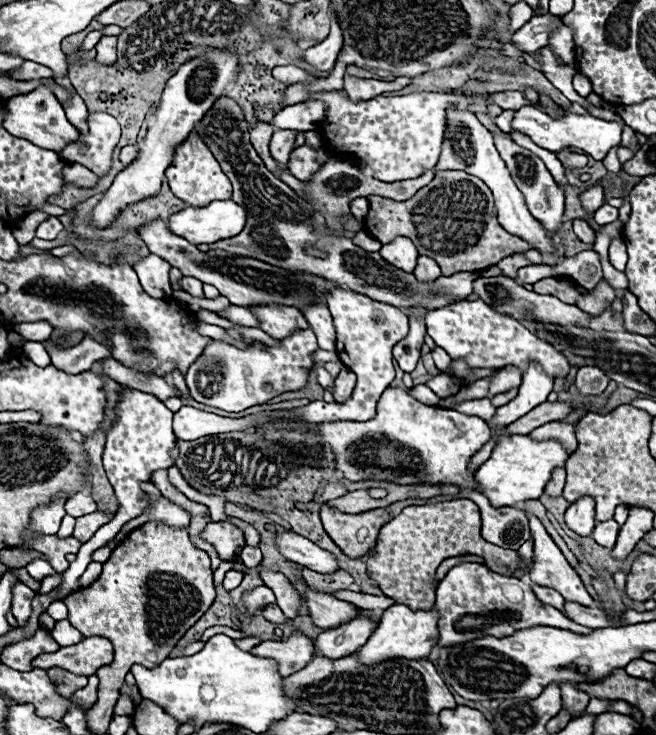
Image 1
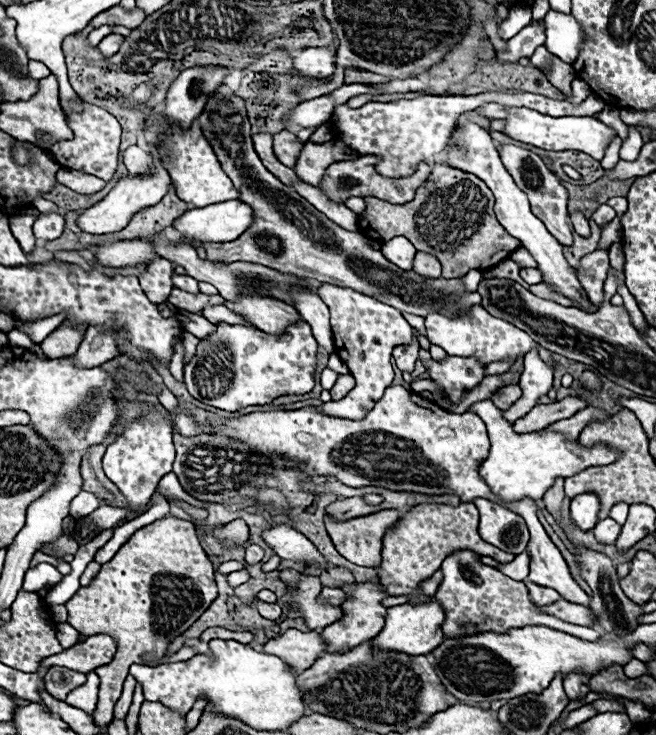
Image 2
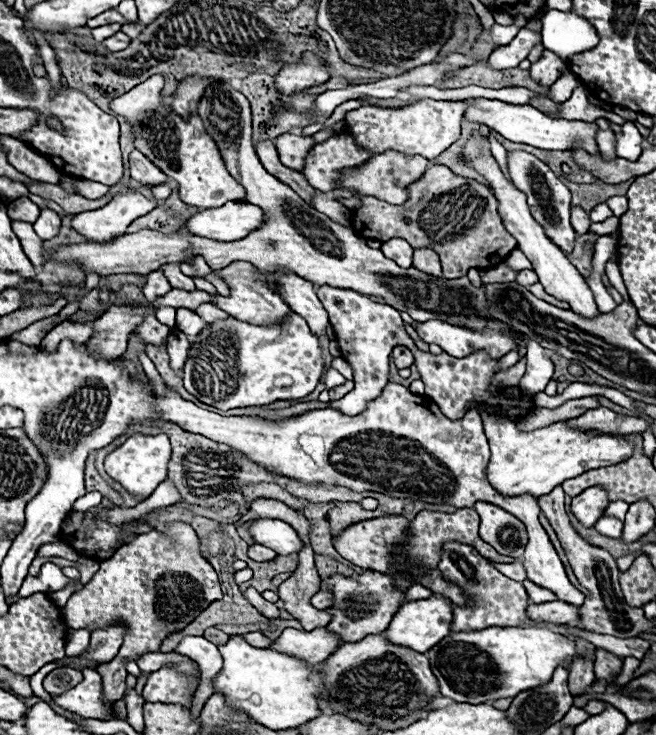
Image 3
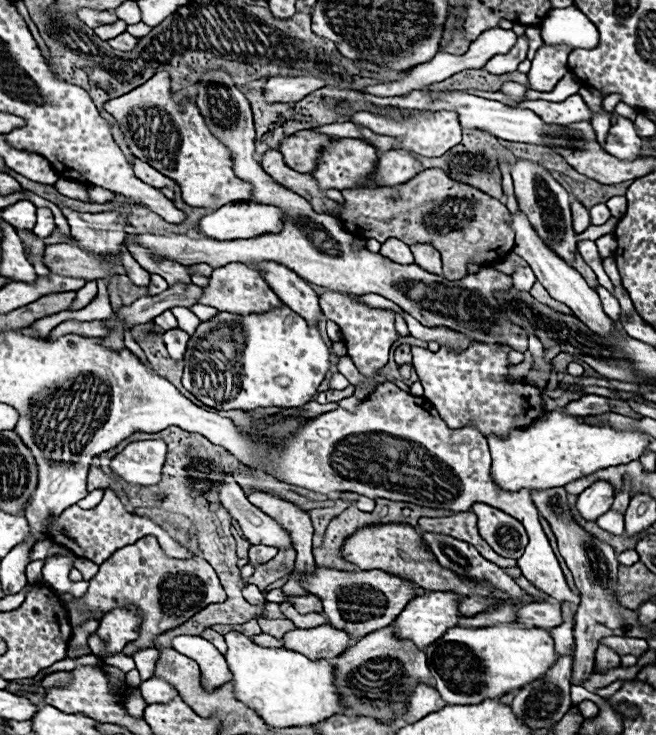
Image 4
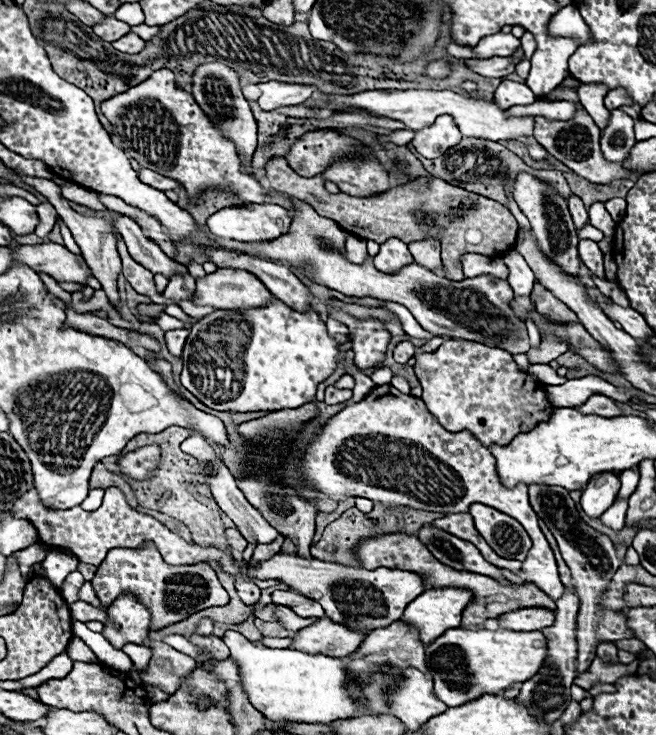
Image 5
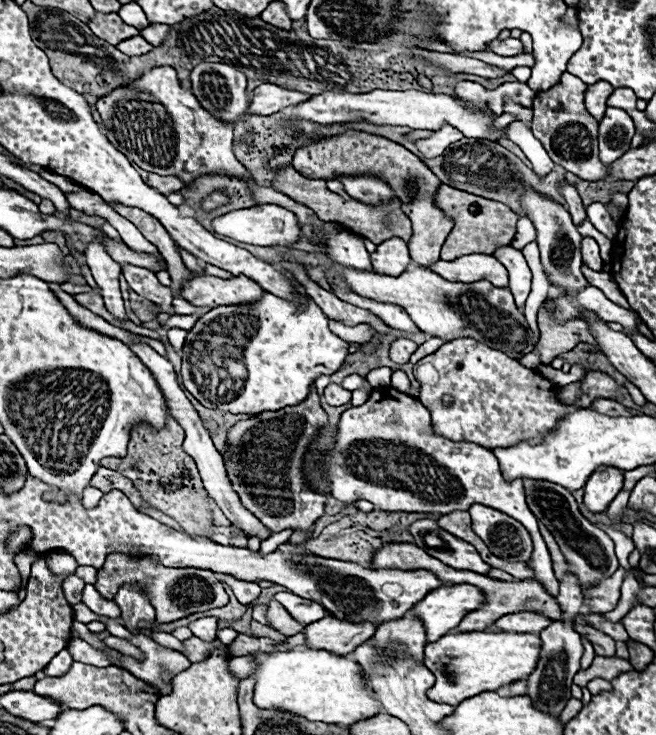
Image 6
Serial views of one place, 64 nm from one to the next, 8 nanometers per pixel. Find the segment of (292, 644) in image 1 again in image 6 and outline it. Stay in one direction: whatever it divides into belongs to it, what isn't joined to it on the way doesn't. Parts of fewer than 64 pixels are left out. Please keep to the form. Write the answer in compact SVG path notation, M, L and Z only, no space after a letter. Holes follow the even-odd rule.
M326 616L318 622L312 622L304 628L306 646L312 650L326 650L336 656L346 656L356 650L362 642L366 642L376 624L352 624L348 620L336 620Z

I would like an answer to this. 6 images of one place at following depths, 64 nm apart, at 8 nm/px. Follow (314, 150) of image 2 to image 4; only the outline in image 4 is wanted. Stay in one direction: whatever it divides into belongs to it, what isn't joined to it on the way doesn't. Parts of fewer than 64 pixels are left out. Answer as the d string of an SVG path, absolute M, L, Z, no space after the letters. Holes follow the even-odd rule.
M356 138L332 140L318 158L312 178L322 190L344 190L366 186L372 168L376 166L376 150Z

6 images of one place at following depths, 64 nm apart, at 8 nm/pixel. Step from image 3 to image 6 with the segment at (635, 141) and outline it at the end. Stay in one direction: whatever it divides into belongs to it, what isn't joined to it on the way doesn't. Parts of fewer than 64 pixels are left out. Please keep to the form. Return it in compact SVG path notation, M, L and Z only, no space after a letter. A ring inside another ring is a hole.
M608 108L604 120L600 122L598 142L600 142L600 160L604 164L616 162L622 154L630 150L630 142L636 128L632 118L620 108Z

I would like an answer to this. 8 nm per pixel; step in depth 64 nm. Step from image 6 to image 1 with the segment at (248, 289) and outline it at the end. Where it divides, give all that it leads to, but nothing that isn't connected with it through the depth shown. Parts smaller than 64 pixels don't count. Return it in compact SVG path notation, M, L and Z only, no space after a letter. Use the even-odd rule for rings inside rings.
M270 304L264 308L252 308L252 310L256 312L256 316L260 316L260 328L278 340L292 336L296 330L310 328L304 314L298 308Z

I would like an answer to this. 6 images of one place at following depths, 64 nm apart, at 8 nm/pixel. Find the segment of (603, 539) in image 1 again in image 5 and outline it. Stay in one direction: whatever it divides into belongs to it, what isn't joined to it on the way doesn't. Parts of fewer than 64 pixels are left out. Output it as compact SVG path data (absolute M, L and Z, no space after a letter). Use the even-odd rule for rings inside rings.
M616 500L602 516L600 522L612 530L622 530L624 528L624 516L626 516L626 500Z

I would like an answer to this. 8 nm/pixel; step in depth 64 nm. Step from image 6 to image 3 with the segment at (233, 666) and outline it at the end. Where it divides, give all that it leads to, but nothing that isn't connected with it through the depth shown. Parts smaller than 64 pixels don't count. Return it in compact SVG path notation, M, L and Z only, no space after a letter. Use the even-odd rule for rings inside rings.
M186 636L182 638L182 642L176 648L180 654L190 656L192 660L196 660L202 668L202 686L200 690L196 690L194 694L194 702L192 702L192 716L200 718L200 710L204 708L206 700L212 694L212 676L216 676L216 672L222 668L222 656L218 652L218 648L204 640L202 636Z

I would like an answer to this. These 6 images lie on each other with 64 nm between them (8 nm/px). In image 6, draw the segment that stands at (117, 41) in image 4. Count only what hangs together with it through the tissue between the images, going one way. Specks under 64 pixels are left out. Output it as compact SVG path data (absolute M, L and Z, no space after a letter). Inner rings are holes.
M132 36L116 44L116 48L128 56L140 56L140 52L150 52L154 46L148 44L142 36Z

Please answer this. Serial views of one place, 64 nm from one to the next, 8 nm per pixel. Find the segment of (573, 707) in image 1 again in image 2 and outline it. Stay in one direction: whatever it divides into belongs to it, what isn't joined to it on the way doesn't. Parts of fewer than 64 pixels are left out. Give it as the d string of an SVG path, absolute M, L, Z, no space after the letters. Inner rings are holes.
M572 674L564 678L564 692L570 700L582 700L590 690L588 690L588 680L590 676L580 676L580 674Z

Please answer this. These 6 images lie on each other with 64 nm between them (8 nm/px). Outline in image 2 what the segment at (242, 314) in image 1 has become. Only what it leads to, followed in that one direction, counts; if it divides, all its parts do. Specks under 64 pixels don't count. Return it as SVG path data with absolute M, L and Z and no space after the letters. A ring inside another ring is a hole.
M208 306L202 310L202 316L208 318L210 322L218 324L218 322L228 322L228 324L250 324L242 314L236 314L234 310L226 308L226 306Z

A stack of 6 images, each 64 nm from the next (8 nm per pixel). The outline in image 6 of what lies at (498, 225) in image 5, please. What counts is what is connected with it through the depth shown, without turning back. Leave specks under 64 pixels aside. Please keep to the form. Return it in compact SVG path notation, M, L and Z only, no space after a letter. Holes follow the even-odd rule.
M284 166L284 168L276 170L276 176L272 180L272 188L284 192L286 196L292 196L292 200L296 200L300 204L306 204L308 208L312 208L316 212L316 216L320 220L338 222L344 228L348 228L350 232L372 240L374 244L380 244L380 242L384 242L384 240L388 240L392 236L398 236L398 238L402 238L406 242L412 238L410 218L402 212L402 202L396 196L386 206L370 206L370 204L364 204L360 200L344 200L342 196L336 196L334 192L330 192L326 188L326 182L324 180L304 178L292 166ZM446 184L438 186L434 202L454 222L454 228L442 246L442 260L452 262L464 254L476 254L476 252L478 254L494 254L500 246L512 244L514 234L516 234L518 214L512 212L506 204L462 192L462 190L456 190ZM386 222L390 222L390 226Z

